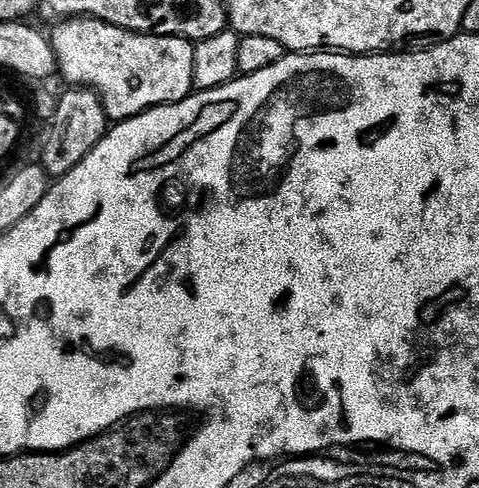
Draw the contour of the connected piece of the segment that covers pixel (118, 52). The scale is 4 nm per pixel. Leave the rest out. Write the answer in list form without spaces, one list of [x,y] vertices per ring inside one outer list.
[[[78,16],[75,20],[64,20],[53,25],[54,32],[49,33],[50,45],[54,48],[54,53],[58,59],[58,72],[67,81],[70,86],[81,86],[84,88],[93,88],[98,96],[104,102],[106,115],[111,121],[121,122],[123,120],[131,120],[134,116],[139,116],[142,112],[146,112],[149,108],[158,108],[162,104],[179,104],[183,98],[191,95],[195,91],[194,87],[194,44],[185,40],[182,36],[149,36],[148,34],[136,34],[124,30],[120,26],[112,26],[108,22],[100,22],[93,20],[87,16]]]

